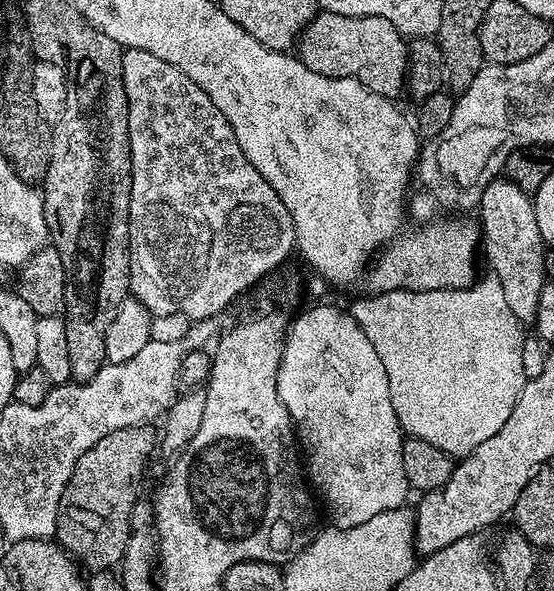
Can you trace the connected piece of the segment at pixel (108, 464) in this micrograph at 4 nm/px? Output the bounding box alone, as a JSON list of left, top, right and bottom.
[56,424,155,574]

